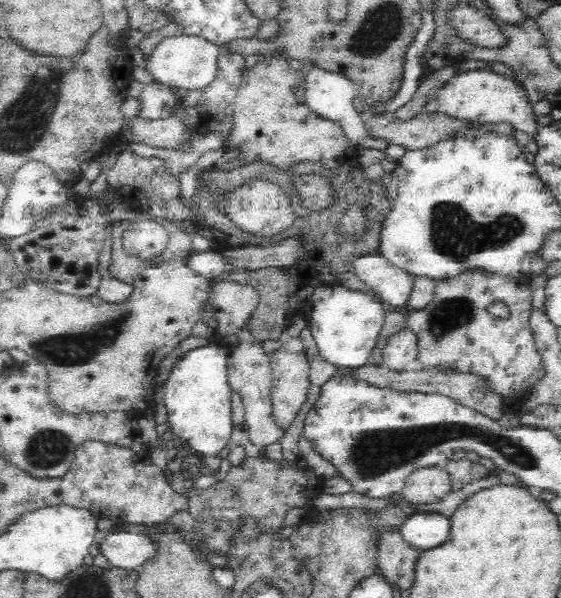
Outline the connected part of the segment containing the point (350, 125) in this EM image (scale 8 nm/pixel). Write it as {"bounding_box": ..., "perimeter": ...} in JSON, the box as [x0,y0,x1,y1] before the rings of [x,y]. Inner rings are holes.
{"bounding_box":[301,62,385,151],"perimeter":[[[306,62],[301,68],[305,71],[306,91],[305,100],[310,109],[318,115],[318,118],[333,122],[340,126],[348,136],[351,145],[358,147],[374,148],[384,151],[385,147],[381,141],[369,141],[365,136],[365,123],[363,118],[355,108],[355,85],[347,77],[328,71],[314,62]]]}

